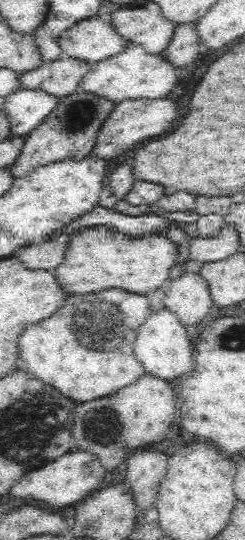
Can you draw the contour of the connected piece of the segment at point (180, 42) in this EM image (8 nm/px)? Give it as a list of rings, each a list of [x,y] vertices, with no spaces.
[[[196,22],[179,24],[169,41],[167,50],[162,55],[169,58],[178,68],[193,63],[205,48],[199,34],[197,34]]]

